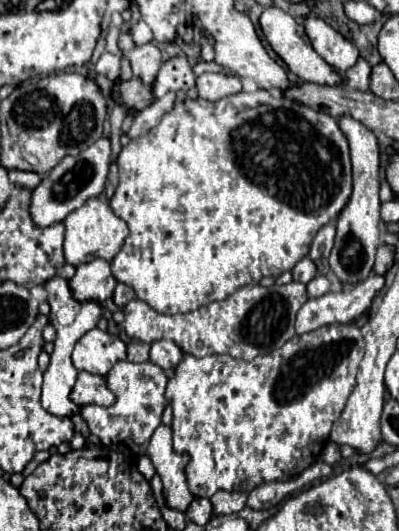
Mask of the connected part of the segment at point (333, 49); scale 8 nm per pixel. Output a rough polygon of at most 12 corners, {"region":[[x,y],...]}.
{"region":[[317,16],[303,18],[313,50],[345,74],[359,58],[345,40]]}

